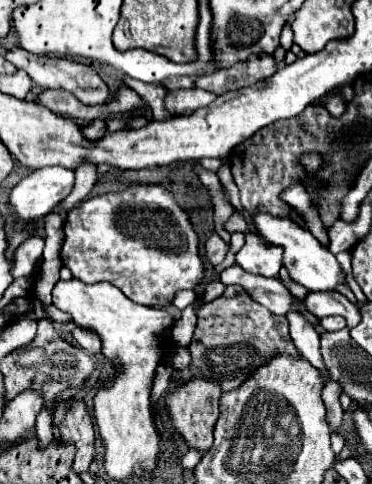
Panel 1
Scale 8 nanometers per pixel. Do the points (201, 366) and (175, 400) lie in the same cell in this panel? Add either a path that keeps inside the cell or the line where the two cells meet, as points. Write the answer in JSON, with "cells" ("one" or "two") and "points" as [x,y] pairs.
{"cells":"two","points":[[176,384],[188,382],[196,377],[203,377],[204,379],[214,381],[214,383],[219,383],[220,389],[223,392]]}

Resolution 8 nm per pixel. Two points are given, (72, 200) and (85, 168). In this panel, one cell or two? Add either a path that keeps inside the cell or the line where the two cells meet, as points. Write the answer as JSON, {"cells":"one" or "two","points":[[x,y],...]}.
{"cells":"one","points":[[88,186]]}

